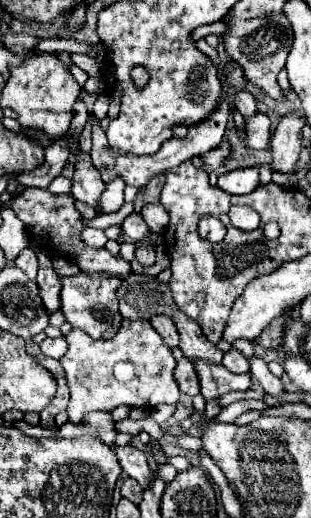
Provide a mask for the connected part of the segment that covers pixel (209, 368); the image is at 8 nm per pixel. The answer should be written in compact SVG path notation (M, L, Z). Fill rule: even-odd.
M191 359L201 383L201 395L205 399L215 399L231 391L247 391L251 385L251 375L235 375L221 363L207 363L205 359Z

